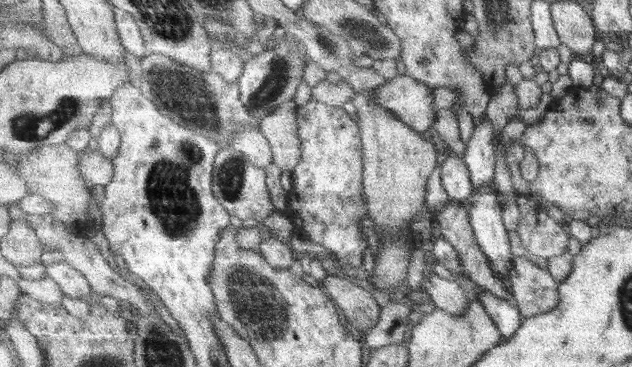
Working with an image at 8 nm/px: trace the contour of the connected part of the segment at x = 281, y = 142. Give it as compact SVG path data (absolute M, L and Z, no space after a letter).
M294 101L281 104L261 119L261 131L273 150L272 162L281 171L295 172L302 159L302 139L299 135L298 105Z

